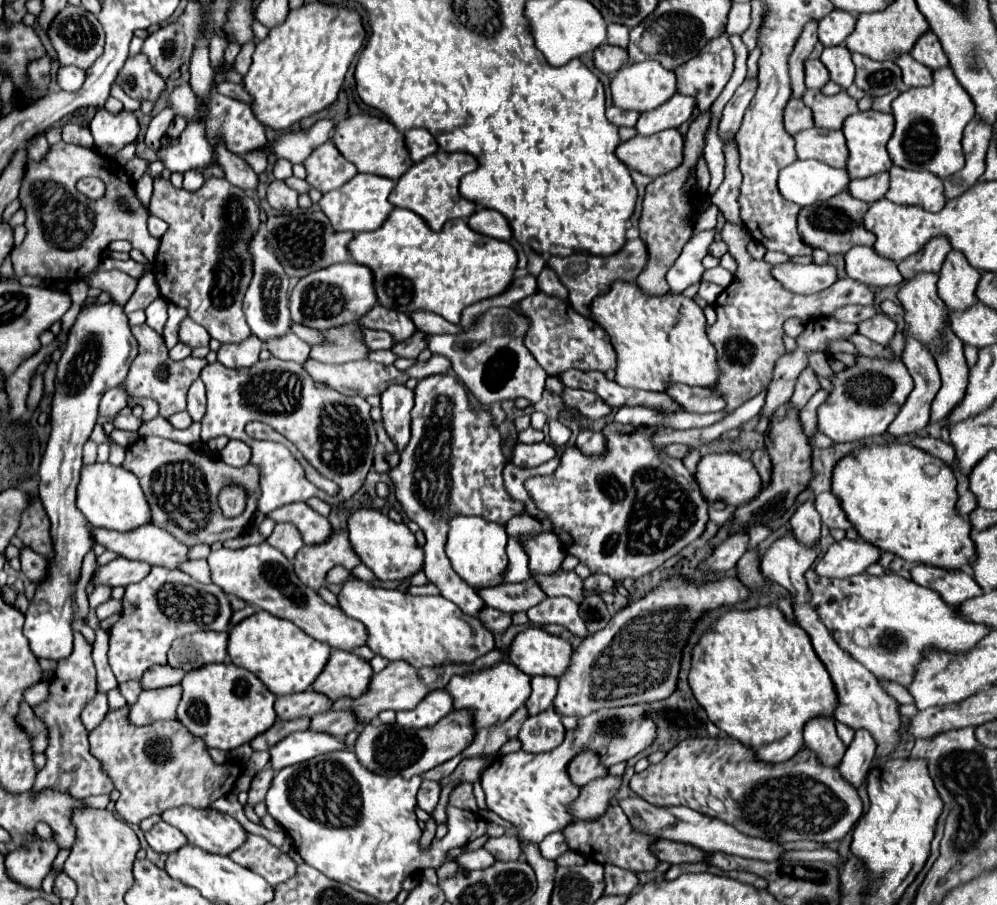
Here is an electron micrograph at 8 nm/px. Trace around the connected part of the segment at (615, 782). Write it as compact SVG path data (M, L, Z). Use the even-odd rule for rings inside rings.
M608 774L606 778L598 778L598 780L592 780L590 784L586 784L580 790L580 796L570 804L572 822L594 820L596 816L602 816L608 808L610 798L620 788L620 782L622 782L622 778Z

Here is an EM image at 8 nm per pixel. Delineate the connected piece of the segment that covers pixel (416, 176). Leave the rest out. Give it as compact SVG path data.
M436 152L432 156L428 156L424 162L414 164L398 182L396 188L390 194L390 204L398 206L398 208L406 208L412 210L414 214L418 214L432 230L440 232L442 224L446 220L454 220L454 218L468 218L474 210L476 204L468 202L466 198L460 196L458 192L458 184L460 178L468 172L472 172L476 168L476 158L472 154L466 152Z

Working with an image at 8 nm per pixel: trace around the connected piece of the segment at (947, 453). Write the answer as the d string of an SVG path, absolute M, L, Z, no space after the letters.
M914 436L912 438L912 444L916 448L920 448L920 450L924 450L924 452L928 452L928 454L944 460L944 464L948 464L952 470L956 470L956 458L954 458L956 454L952 452L952 446L950 444L946 444L942 440L936 440L936 438L930 438L930 436L926 436L926 438Z

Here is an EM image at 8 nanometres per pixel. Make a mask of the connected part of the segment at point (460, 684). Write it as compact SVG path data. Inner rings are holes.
M500 662L490 668L470 672L468 676L452 676L446 686L446 692L452 696L454 710L472 710L474 728L492 728L508 720L530 696L530 676L520 672L514 664Z

